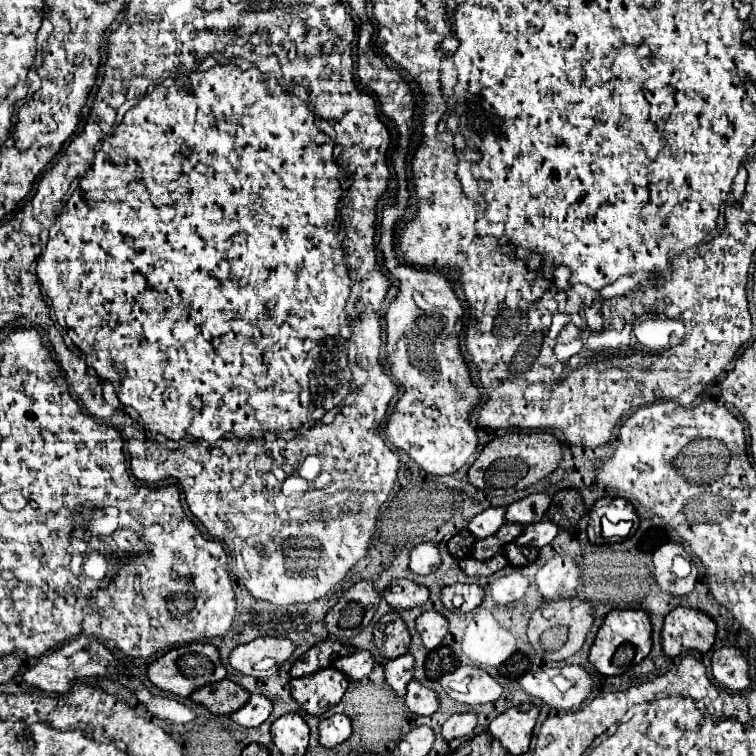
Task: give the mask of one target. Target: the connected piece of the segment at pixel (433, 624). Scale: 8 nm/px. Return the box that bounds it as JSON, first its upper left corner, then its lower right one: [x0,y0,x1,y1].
[416,612,448,648]

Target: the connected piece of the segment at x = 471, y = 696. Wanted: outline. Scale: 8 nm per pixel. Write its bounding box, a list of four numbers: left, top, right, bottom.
[446,666,502,706]

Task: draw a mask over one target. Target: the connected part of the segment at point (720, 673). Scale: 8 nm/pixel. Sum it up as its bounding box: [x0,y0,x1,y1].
[712,646,750,692]

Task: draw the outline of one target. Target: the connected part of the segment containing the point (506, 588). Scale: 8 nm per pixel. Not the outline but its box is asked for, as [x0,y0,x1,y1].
[490,572,530,604]

